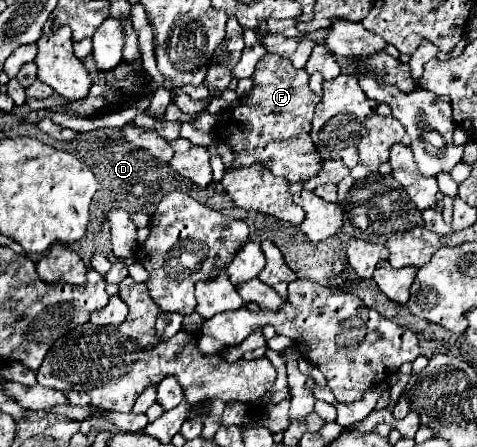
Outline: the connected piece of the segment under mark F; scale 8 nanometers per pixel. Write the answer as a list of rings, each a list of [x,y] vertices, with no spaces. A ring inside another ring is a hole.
[[[267,53],[257,65],[253,81],[253,91],[231,103],[229,111],[219,119],[217,135],[229,143],[235,153],[231,167],[261,163],[271,173],[285,177],[289,183],[301,183],[313,177],[321,167],[321,157],[309,139],[309,129],[321,97],[309,89],[307,71],[295,69],[291,61],[275,53]]]

